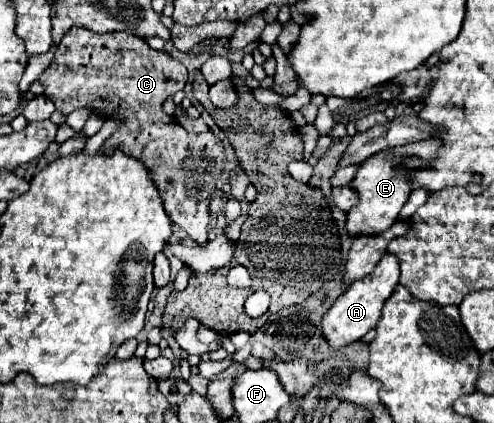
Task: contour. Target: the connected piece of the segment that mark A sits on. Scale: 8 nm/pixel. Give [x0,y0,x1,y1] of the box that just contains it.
[322,253,400,347]

